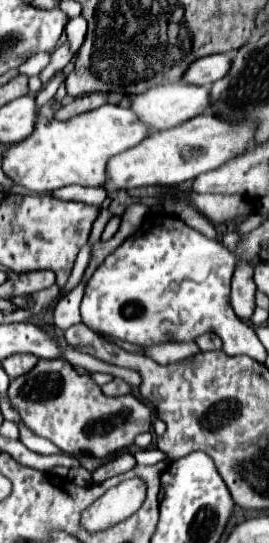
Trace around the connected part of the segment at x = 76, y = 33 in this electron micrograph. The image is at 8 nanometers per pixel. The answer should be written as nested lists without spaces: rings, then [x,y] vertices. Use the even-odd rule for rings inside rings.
[[[77,16],[77,18],[71,18],[71,22],[67,24],[67,42],[69,42],[69,50],[71,54],[75,56],[85,40],[85,34],[87,34],[87,22],[83,16]]]

